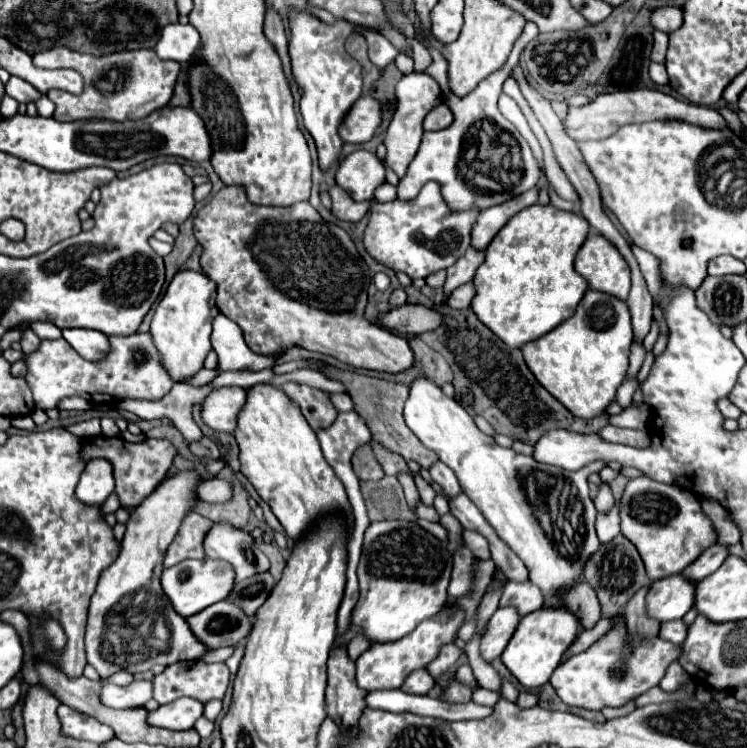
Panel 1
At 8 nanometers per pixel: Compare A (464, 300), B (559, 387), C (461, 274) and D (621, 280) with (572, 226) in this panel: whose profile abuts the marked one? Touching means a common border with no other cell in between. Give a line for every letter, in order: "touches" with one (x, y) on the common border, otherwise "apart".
A: touches (475, 293)
B: touches (559, 323)
C: touches (479, 265)
D: touches (574, 264)

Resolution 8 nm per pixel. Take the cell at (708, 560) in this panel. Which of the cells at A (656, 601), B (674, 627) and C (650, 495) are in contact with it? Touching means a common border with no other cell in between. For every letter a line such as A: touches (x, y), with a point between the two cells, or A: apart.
A: touches (688, 578)
B: apart
C: touches (698, 556)

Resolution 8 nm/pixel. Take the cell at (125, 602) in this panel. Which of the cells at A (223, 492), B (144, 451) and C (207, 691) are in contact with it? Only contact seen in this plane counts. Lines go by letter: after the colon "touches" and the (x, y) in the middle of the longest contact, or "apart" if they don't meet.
A: touches (197, 489)
B: touches (147, 495)
C: touches (182, 660)

